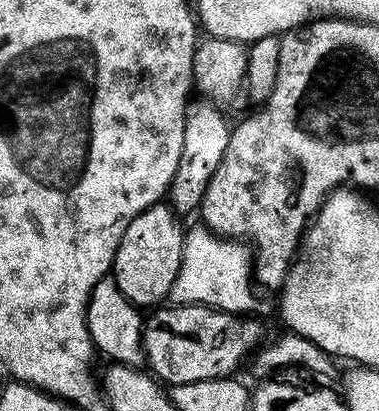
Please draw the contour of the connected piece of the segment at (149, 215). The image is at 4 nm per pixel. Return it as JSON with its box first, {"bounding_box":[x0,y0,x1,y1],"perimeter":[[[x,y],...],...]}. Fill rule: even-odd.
{"bounding_box":[111,204,184,307],"perimeter":[[[157,204],[134,216],[126,232],[122,232],[118,252],[112,261],[111,277],[116,279],[122,293],[141,307],[155,307],[163,303],[172,293],[172,285],[178,276],[184,247],[184,234],[176,221],[178,218],[171,206]]]}

